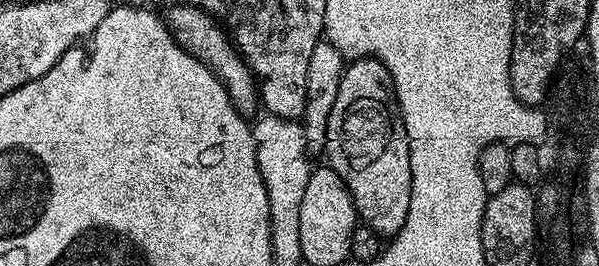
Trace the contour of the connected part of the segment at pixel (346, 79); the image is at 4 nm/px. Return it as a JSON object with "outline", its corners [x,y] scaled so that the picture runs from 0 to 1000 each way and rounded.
{"outline":[[[593,218],[571,267],[568,346],[561,346],[561,391],[554,391],[544,470],[541,594],[561,662],[578,680],[599,823],[609,846],[621,853],[634,887],[656,887],[671,868],[688,752],[688,617],[678,470],[658,365],[658,305],[633,218]]]}

